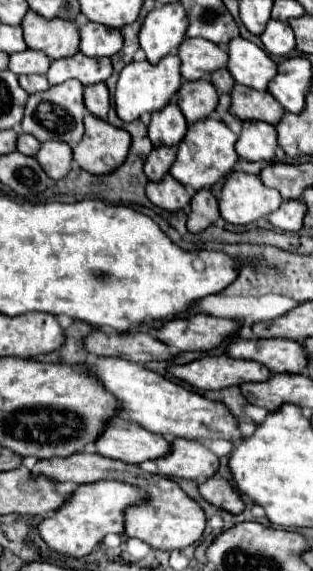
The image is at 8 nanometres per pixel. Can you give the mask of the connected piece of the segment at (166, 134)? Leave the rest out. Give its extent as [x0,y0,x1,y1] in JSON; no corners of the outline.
[148,104,188,146]

